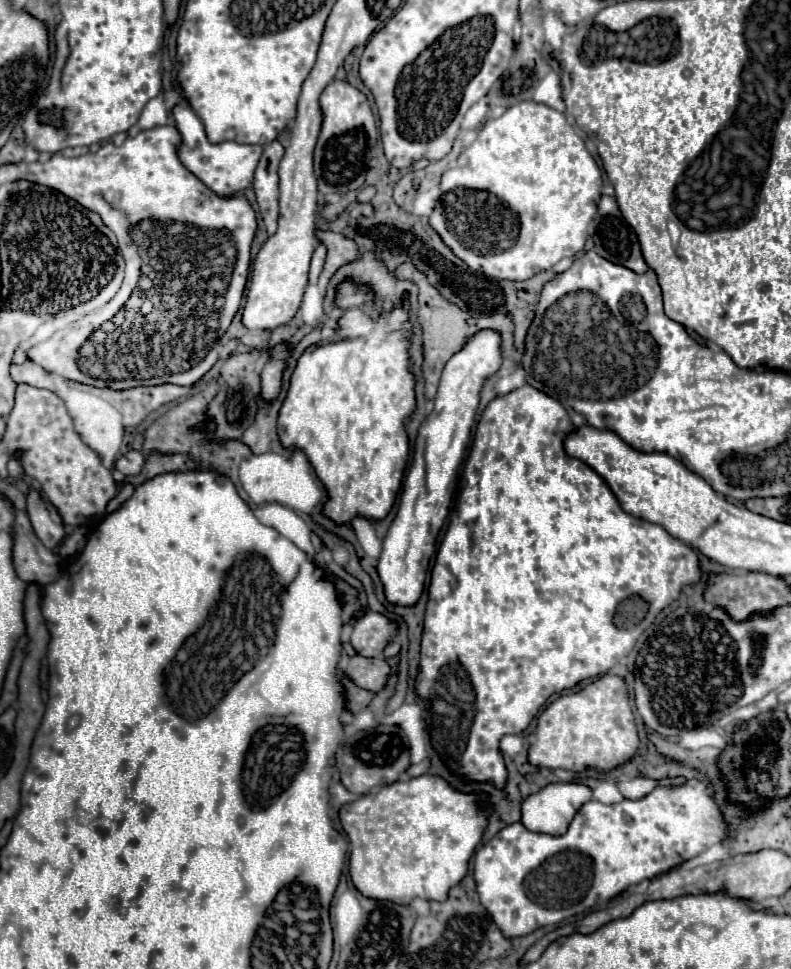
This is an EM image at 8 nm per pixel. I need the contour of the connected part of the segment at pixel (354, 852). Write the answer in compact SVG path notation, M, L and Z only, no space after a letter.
M418 776L404 782L382 786L380 790L360 796L340 808L340 824L350 840L350 878L356 890L372 900L390 900L410 904L414 898L446 900L446 894L468 872L470 856L486 828L486 814L476 810L476 798L450 788L438 776Z

